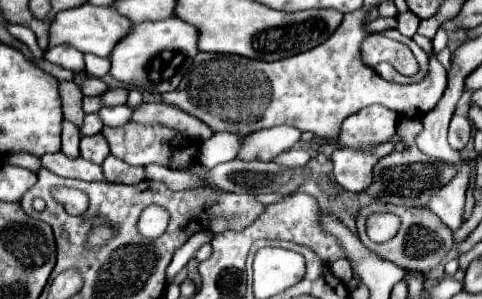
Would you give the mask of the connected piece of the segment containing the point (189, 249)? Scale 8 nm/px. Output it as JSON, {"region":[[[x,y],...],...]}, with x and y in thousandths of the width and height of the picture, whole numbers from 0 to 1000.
{"region":[[[417,773],[417,779],[405,779],[380,826],[371,826],[367,846],[359,853],[351,893],[346,893],[346,913],[342,913],[346,940],[355,940],[405,860],[405,846],[413,839],[413,826],[421,813],[429,813],[429,806],[438,806],[438,779],[434,773]]]}

